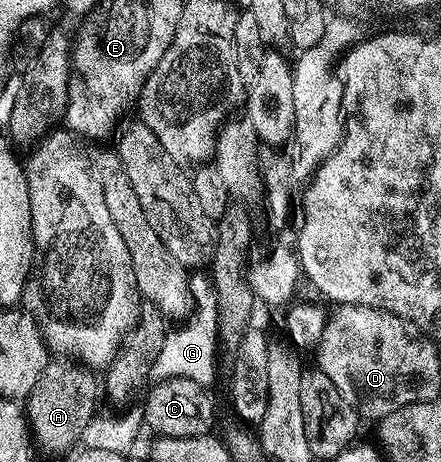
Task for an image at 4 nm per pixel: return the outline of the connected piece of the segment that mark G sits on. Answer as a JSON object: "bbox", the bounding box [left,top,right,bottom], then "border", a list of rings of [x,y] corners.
{"bbox":[151,273,219,387],"border":[[[194,273],[190,277],[189,291],[193,296],[193,313],[185,326],[168,331],[151,369],[156,379],[185,377],[201,387],[210,387],[217,372],[217,352],[219,353],[217,296],[208,275]]]}

